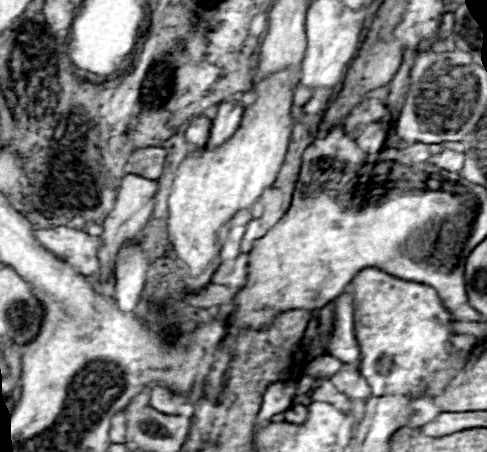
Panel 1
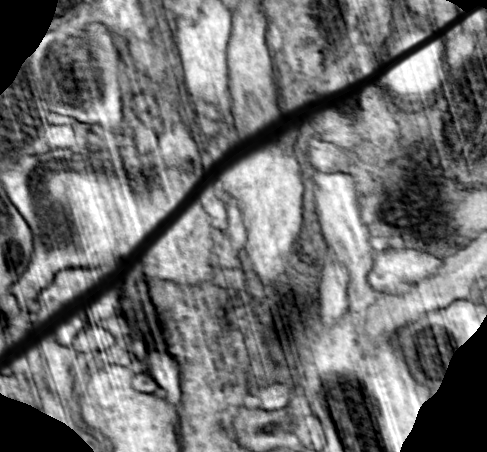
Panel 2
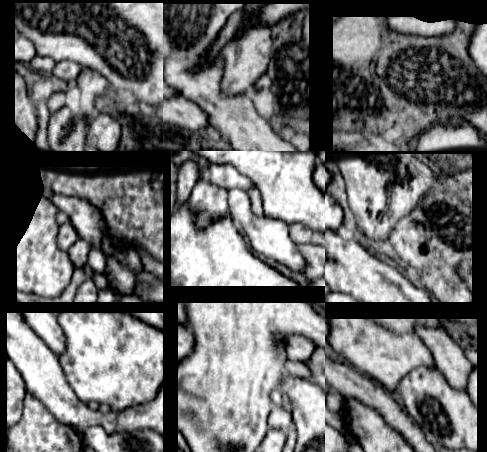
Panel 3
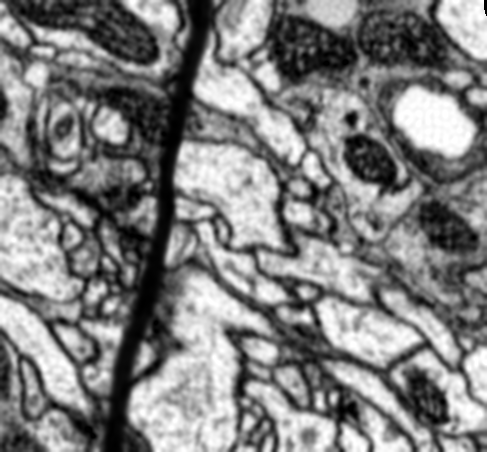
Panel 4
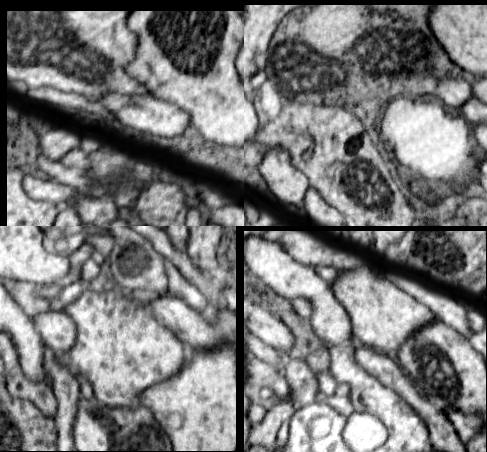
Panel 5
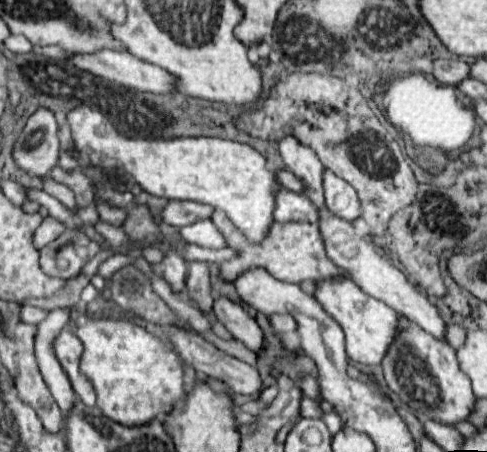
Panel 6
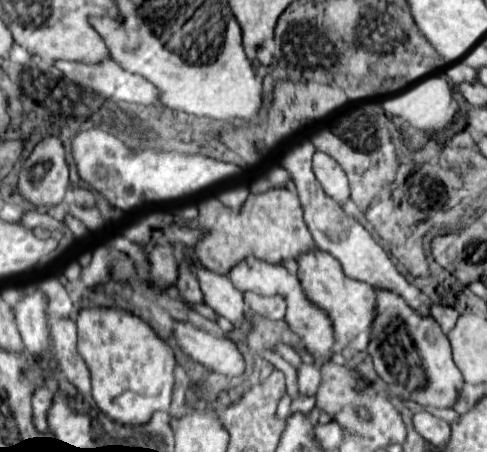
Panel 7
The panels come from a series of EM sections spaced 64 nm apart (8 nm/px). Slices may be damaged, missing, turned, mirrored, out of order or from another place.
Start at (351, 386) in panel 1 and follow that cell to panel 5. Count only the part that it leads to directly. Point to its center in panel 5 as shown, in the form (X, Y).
(77, 260)

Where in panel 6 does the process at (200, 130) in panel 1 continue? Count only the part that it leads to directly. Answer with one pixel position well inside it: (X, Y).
(290, 181)

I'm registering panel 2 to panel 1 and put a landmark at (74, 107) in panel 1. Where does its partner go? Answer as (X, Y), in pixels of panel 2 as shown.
(424, 131)

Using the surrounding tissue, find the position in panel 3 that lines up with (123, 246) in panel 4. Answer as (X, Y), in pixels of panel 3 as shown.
(117, 246)

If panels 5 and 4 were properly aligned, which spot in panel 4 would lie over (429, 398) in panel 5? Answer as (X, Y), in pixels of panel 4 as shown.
(410, 415)

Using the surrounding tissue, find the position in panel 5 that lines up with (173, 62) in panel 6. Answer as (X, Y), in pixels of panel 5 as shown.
(170, 92)

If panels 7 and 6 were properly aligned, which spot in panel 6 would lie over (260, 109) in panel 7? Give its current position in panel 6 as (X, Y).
(250, 88)

